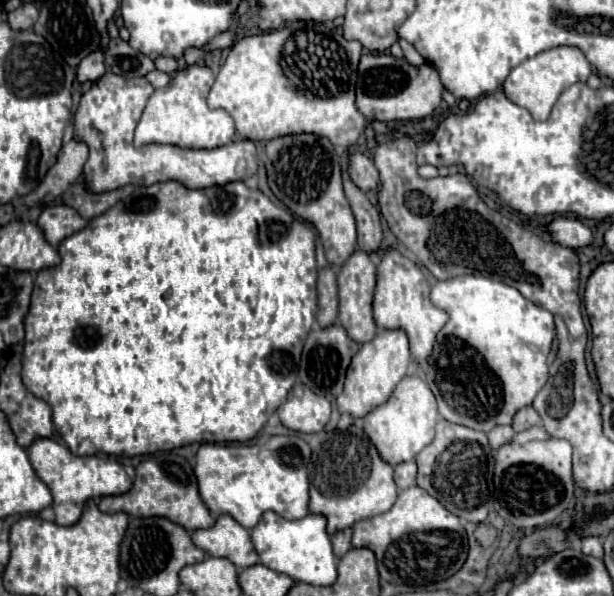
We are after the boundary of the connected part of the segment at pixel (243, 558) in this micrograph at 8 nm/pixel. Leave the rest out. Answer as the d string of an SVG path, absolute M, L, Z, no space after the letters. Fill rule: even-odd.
M220 515L210 529L196 529L192 533L196 547L212 557L228 557L238 569L258 563L258 555L250 541L250 531L236 523L230 515Z

